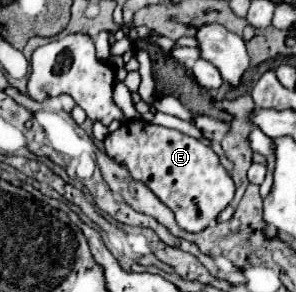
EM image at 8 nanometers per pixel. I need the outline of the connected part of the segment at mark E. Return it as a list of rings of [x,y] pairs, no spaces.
[[[135,119],[125,121],[117,131],[109,133],[103,143],[105,153],[123,163],[133,179],[143,181],[159,201],[173,211],[177,225],[185,231],[203,231],[235,195],[235,183],[219,163],[213,149],[181,131]]]

